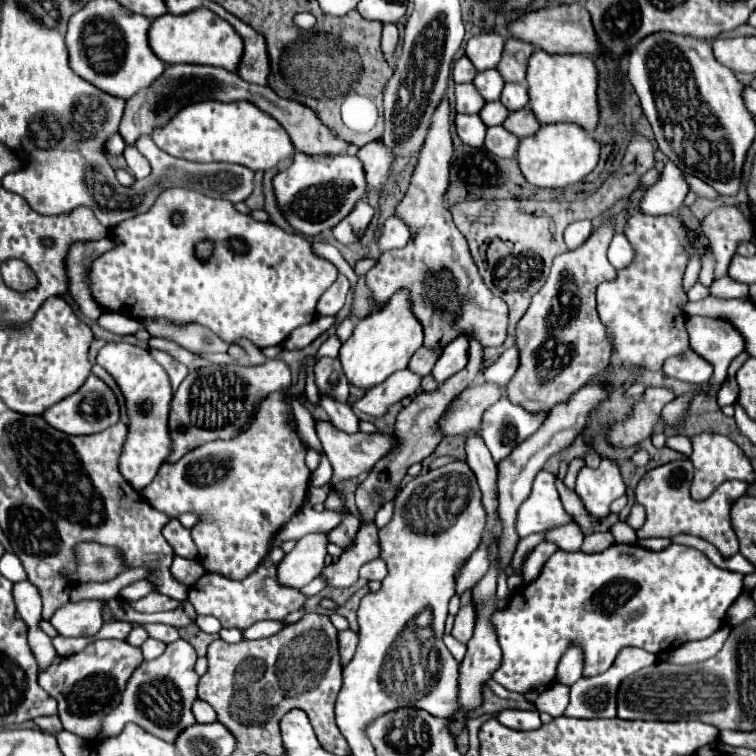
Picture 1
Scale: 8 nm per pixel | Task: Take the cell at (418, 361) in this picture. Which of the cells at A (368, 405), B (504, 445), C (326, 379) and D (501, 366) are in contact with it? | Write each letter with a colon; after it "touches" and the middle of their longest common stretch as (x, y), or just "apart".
A: touches (415, 371)
B: apart
C: apart
D: apart

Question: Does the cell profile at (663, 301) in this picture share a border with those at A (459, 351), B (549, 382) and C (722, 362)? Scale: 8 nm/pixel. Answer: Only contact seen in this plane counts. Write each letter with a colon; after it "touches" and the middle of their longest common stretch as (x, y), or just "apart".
A: apart
B: touches (604, 322)
C: touches (686, 331)

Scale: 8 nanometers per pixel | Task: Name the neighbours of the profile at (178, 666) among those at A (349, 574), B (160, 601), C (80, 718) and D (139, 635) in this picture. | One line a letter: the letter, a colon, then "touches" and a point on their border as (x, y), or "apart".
A: apart
B: apart
C: touches (120, 697)
D: apart

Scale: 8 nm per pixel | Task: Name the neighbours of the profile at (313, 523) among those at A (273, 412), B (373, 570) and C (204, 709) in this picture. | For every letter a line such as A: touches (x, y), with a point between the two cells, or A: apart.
A: touches (285, 524)
B: apart
C: apart

